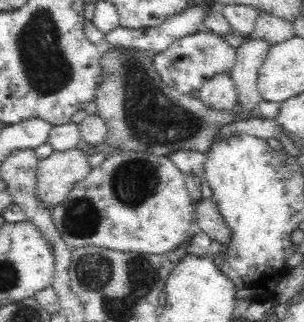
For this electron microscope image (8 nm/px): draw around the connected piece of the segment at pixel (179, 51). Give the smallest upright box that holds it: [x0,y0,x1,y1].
[152,30,236,99]

